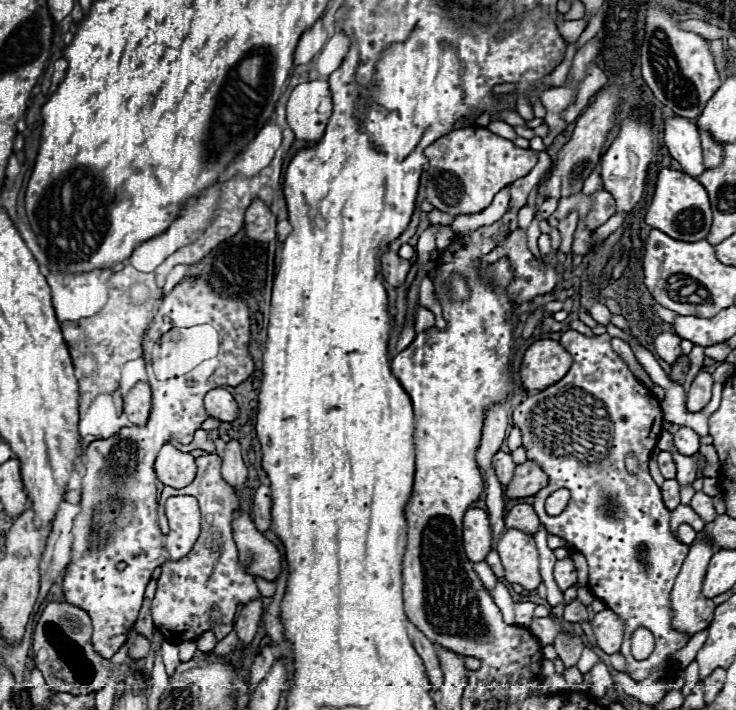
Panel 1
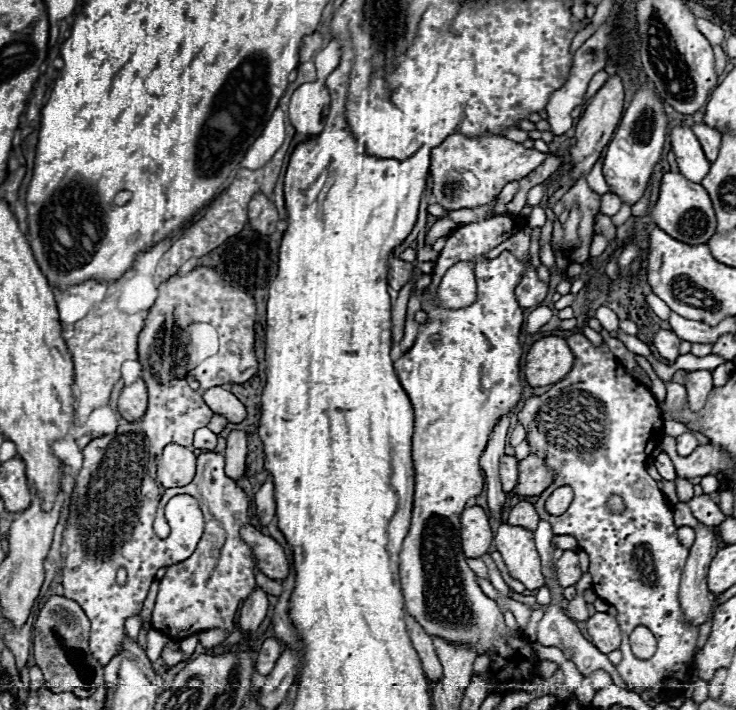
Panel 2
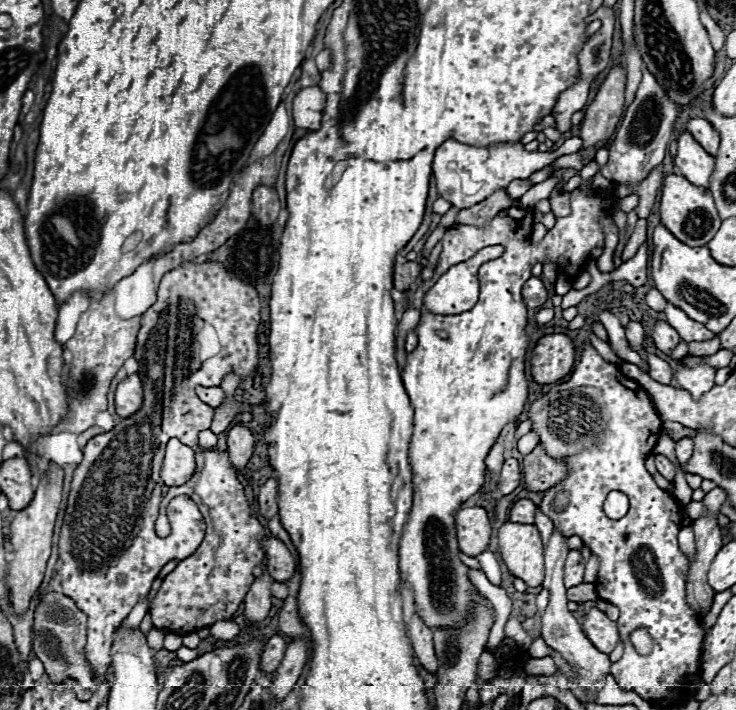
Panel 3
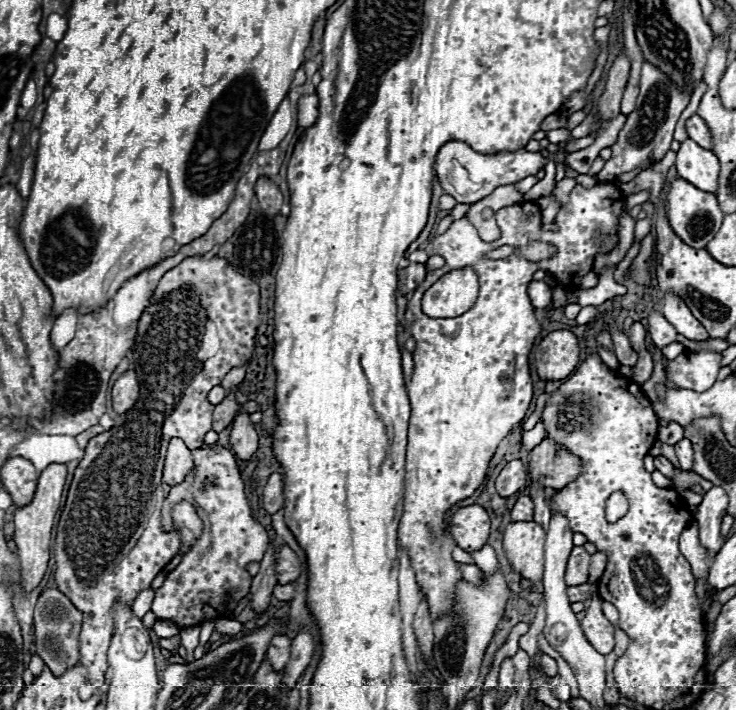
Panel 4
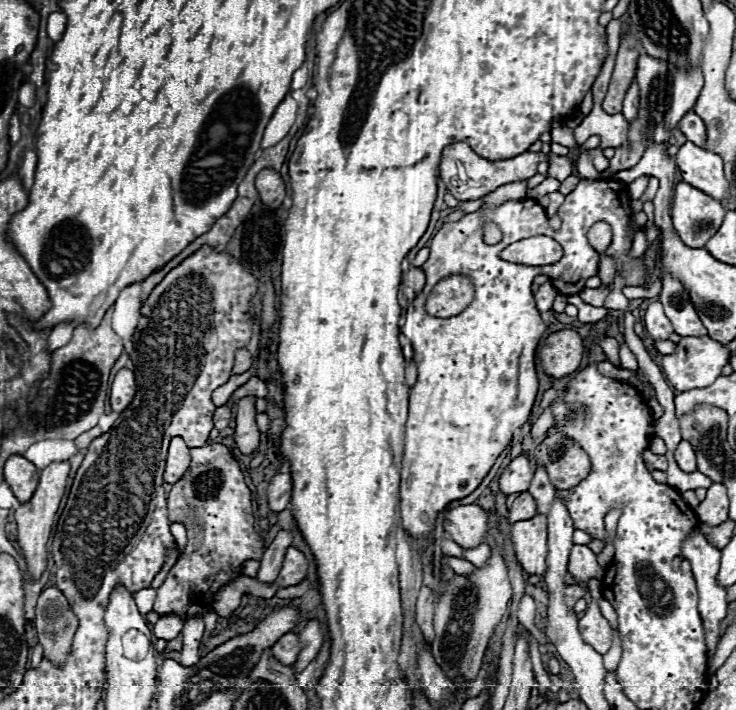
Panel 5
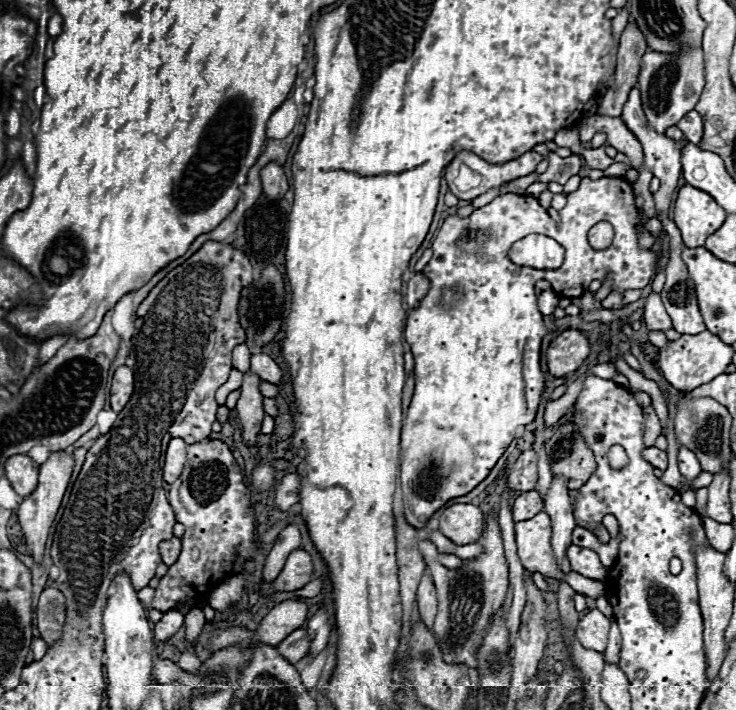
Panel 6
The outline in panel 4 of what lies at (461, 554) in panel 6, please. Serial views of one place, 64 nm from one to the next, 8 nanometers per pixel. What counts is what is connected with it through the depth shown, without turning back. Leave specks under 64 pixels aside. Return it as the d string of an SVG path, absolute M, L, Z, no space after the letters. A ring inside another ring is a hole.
M486 544L482 550L474 552L472 554L474 558L474 564L484 572L484 574L496 574L496 568L498 568L498 560L496 560L496 554L494 550Z

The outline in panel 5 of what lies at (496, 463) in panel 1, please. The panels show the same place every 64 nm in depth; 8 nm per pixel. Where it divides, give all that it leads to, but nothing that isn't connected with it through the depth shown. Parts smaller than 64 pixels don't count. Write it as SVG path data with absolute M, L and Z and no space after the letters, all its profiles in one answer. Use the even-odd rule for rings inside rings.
M518 456L504 468L498 484L506 496L514 492L526 492L532 482L532 476L534 476L534 464L528 458Z

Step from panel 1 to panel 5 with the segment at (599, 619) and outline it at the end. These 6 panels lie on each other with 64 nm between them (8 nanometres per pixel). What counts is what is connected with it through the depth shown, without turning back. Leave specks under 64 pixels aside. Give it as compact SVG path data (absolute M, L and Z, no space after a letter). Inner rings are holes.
M590 580L588 584L590 584L592 602L588 604L584 616L580 618L580 634L586 644L590 644L600 654L606 654L612 646L612 628L610 628L608 620L600 614L600 608L598 608L598 600L602 600L600 582Z

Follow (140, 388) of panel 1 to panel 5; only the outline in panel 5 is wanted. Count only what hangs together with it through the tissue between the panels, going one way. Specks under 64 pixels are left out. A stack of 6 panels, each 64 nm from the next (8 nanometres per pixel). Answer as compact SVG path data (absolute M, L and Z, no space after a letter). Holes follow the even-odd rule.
M122 368L110 388L110 404L114 412L122 412L126 406L130 406L132 398L136 394L136 382L134 382L134 372L128 368Z

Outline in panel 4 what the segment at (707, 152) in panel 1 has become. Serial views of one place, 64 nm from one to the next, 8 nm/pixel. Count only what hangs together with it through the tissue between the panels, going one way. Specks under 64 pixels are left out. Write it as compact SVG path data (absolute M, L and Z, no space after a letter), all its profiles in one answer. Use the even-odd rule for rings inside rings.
M694 114L692 118L686 120L686 132L688 132L688 136L690 136L694 142L698 142L702 148L712 150L712 134L710 134L706 122L704 122L700 116Z

